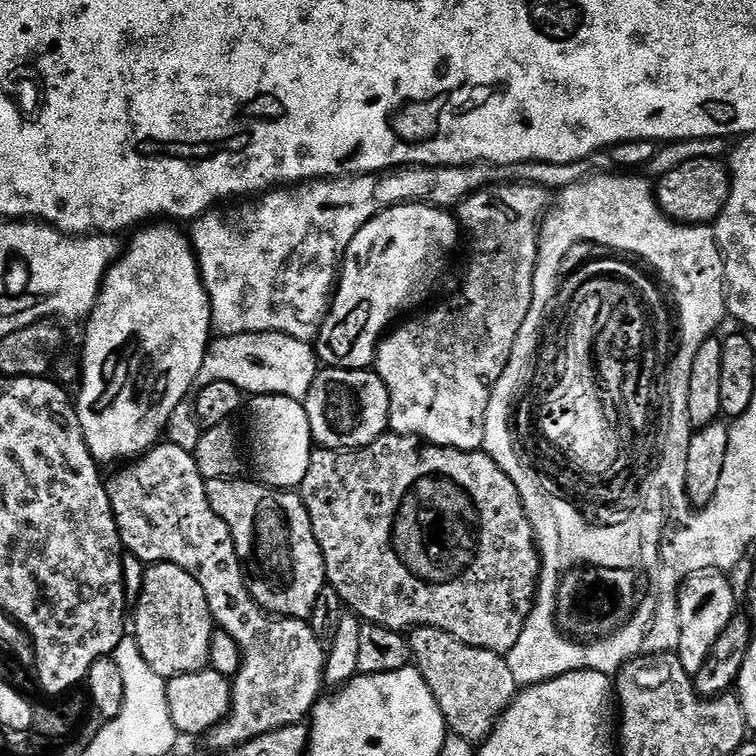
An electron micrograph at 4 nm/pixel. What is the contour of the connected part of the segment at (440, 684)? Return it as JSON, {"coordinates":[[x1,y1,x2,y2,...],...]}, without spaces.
{"coordinates":[[437,628,411,629,407,642,412,650,414,667,422,674,422,678,426,678,426,686,430,686,430,694,434,694,442,710,442,718,448,726,449,733,458,738,466,738,466,742,474,746,483,744,484,739,491,734,492,727,500,719,504,709,511,704,518,691,518,685,505,657,498,652,470,646]]}

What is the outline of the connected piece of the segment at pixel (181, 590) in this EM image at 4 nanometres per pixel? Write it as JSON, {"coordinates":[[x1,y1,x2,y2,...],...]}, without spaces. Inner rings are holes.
{"coordinates":[[154,564,144,573,144,585,135,597,136,613,130,620,136,623,134,635,142,658,146,658,150,670,165,678,194,674,209,667,210,638,214,621,210,614,210,602,202,594,202,586,186,570,173,564]]}

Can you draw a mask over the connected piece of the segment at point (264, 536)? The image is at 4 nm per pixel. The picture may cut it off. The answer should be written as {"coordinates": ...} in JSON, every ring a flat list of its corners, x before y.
{"coordinates":[[240,479,207,481,206,498,214,514,218,514,218,518,228,524,236,554,244,566,250,594,256,600,256,605,271,615,289,620,308,620,314,610,315,599,326,586,324,559,310,526,310,514,295,491,269,488,255,479]]}

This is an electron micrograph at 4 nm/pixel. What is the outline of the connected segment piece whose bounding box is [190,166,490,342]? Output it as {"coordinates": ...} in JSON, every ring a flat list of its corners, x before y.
{"coordinates":[[409,166,383,174,365,174,340,178,335,182,312,182,291,196,288,190,272,190,263,197,260,212,252,216,245,232,231,228,217,214,205,214,191,225,190,239,200,263,200,277,212,303,212,327,220,336,237,336,243,332,285,332,299,340,315,341,316,333,328,306,332,303,342,254,350,246,354,234,379,212,395,204,422,204,433,200,445,210,459,205,471,192,489,183,489,169,418,168]]}

